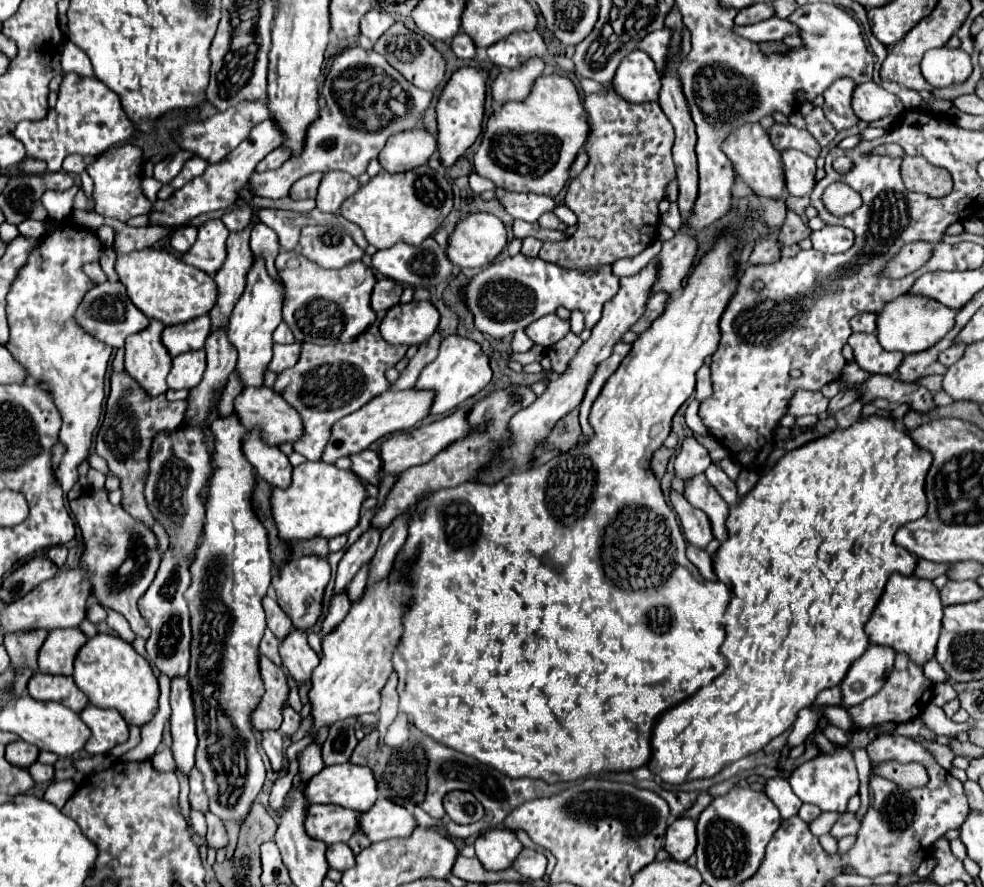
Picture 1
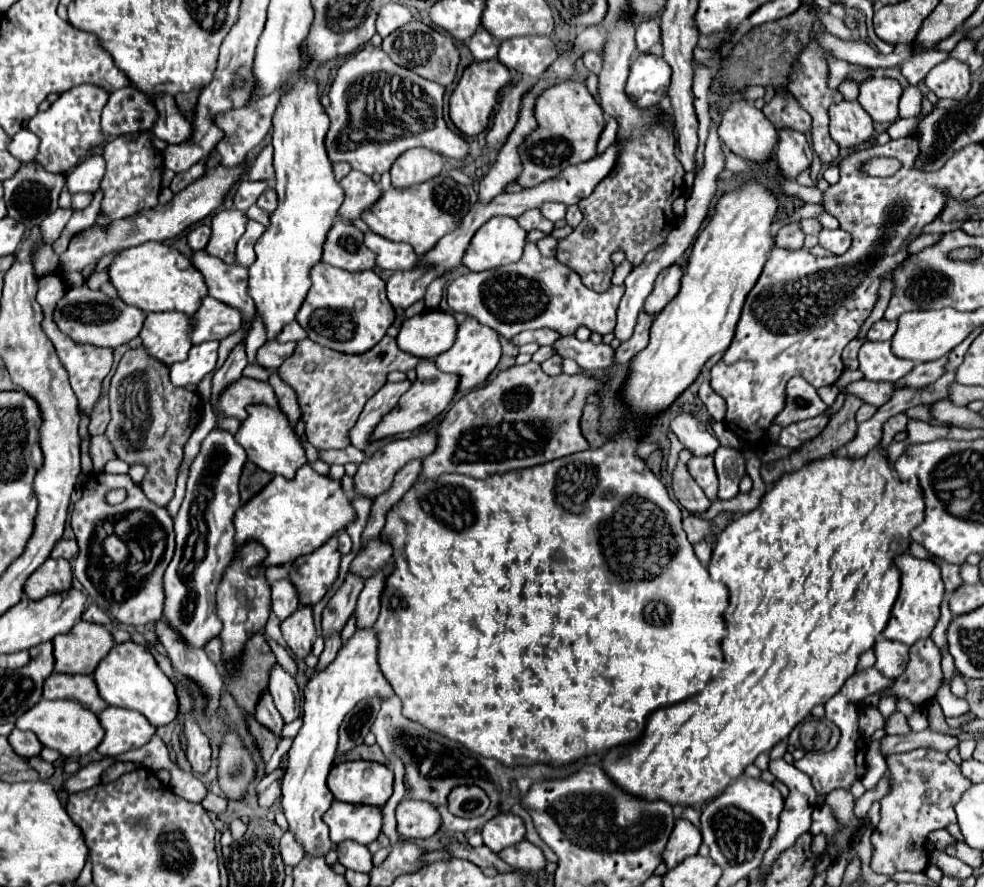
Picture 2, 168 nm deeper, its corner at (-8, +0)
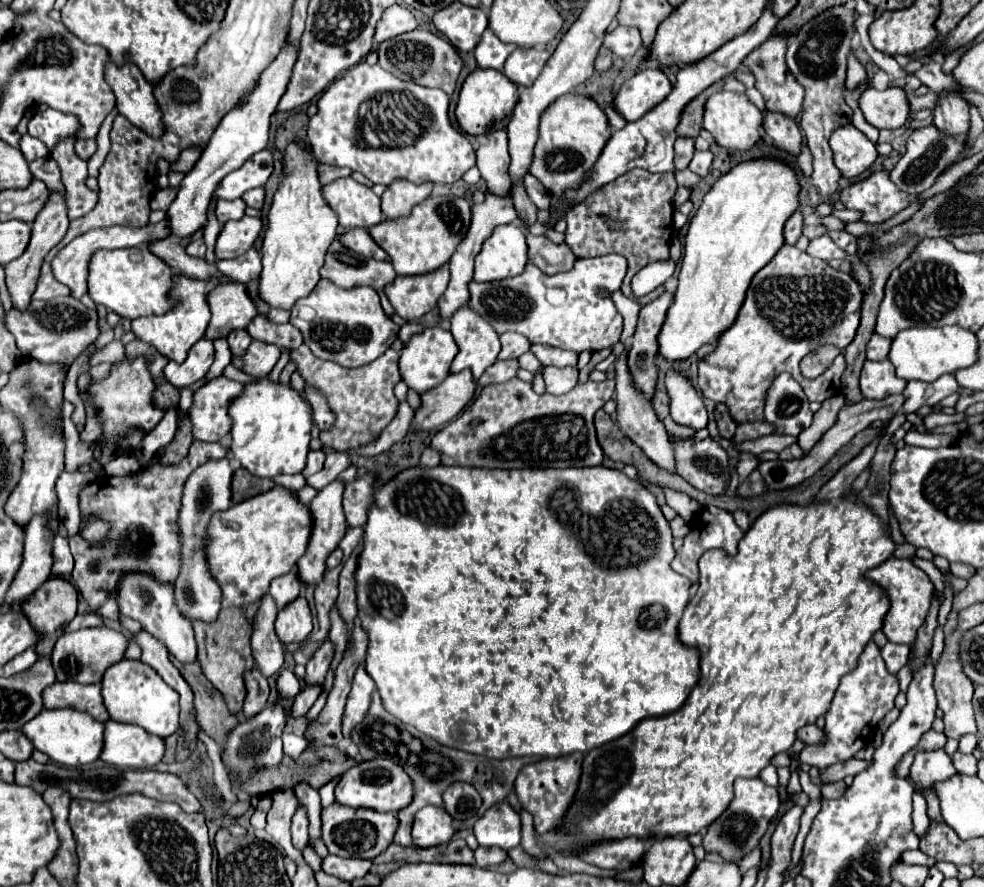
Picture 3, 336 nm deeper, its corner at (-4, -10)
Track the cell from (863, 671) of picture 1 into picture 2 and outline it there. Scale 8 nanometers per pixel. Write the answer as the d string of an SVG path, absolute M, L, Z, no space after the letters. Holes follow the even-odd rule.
M880 638L876 642L876 670L888 678L898 678L908 664L908 646Z

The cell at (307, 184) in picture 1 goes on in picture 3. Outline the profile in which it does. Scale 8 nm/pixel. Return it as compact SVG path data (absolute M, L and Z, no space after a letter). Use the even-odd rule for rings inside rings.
M320 166L320 180L324 182L324 184L330 184L330 182L334 182L334 180L338 180L338 178L342 178L342 176L350 176L350 170L346 170L346 168L336 168L336 166Z

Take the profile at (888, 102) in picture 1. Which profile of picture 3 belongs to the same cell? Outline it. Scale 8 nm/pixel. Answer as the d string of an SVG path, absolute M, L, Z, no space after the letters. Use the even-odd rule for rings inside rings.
M868 88L860 96L860 110L878 130L894 130L908 122L908 102L902 88L886 88L882 92Z

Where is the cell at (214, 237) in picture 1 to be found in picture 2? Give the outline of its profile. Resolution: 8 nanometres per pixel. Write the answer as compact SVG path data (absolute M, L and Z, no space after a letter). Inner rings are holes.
M220 210L212 218L212 236L206 246L206 252L212 256L218 256L222 262L232 264L234 262L234 252L236 252L236 242L246 230L248 216L240 210Z

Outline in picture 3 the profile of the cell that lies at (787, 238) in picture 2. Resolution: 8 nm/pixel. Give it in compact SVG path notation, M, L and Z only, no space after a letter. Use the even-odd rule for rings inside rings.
M794 212L788 218L786 226L784 226L784 240L786 240L786 244L794 246L796 240L800 238L800 234L802 234L802 214L800 212Z

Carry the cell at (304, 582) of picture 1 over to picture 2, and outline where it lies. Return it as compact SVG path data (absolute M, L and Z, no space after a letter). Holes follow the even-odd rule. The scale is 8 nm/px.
M338 536L330 538L320 550L298 558L290 566L290 580L298 590L300 604L316 604L332 586L338 576L340 552L338 552Z

